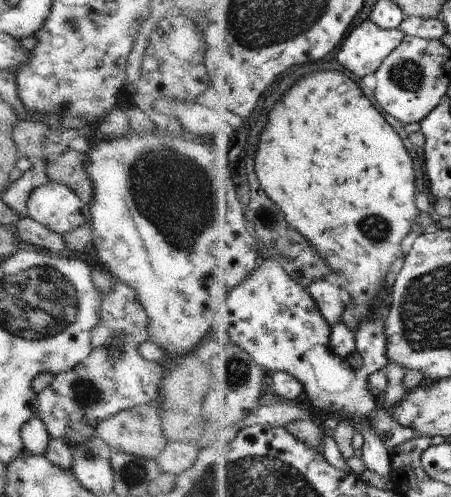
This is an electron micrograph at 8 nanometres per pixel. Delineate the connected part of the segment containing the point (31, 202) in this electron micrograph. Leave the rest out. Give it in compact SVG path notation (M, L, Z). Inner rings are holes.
M50 182L36 188L26 203L27 216L48 230L65 235L90 219L88 205L68 186Z

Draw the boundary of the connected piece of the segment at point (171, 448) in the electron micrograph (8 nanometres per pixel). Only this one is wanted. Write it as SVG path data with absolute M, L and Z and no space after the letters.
M167 442L166 448L162 450L162 454L157 458L159 467L166 474L182 474L188 468L192 468L200 447L201 442Z

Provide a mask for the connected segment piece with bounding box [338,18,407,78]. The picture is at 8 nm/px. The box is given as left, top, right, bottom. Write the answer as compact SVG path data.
M371 18L367 19L347 36L338 52L340 64L358 78L366 78L380 70L406 36L402 29L388 30Z

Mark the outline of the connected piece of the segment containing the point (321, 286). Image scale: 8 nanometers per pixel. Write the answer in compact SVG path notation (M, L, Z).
M318 280L310 286L309 291L315 296L326 320L334 327L344 320L346 312L346 298L342 297L343 289L328 280Z

